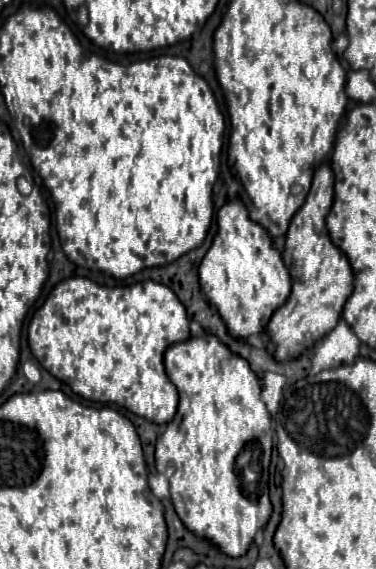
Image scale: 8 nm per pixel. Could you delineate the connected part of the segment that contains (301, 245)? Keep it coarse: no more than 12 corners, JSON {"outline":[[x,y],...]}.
{"outline":[[322,163],[292,217],[288,301],[266,333],[288,361],[332,331],[354,273],[330,241]]}

